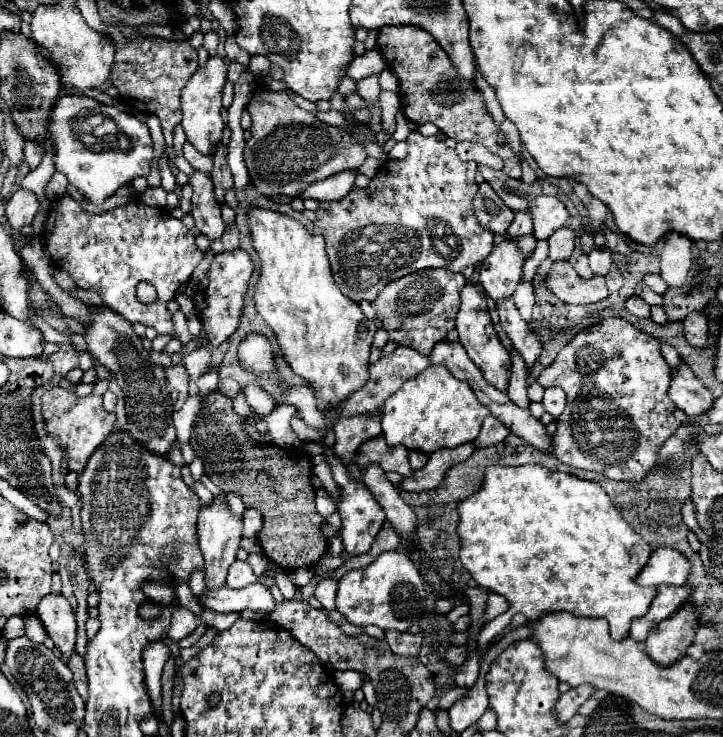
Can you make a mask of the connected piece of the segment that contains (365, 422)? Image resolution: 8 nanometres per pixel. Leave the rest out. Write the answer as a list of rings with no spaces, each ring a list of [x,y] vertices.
[[[359,414],[359,416],[351,416],[351,418],[337,418],[333,432],[335,432],[335,454],[347,464],[351,460],[351,456],[357,452],[357,448],[369,440],[375,438],[377,434],[381,434],[381,420],[383,414]]]

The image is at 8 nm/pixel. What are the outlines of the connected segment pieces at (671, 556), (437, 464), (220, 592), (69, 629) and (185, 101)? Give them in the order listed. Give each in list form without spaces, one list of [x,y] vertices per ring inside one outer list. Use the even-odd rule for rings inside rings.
[[[659,548],[651,554],[645,568],[637,574],[635,582],[639,586],[683,586],[687,582],[689,562],[671,548]]]
[[[463,444],[463,446],[457,446],[455,450],[437,450],[435,454],[429,456],[425,468],[413,472],[415,476],[409,476],[401,482],[401,488],[409,490],[409,492],[423,492],[423,490],[437,488],[439,482],[443,480],[445,472],[453,464],[467,460],[473,450],[475,450],[473,444]]]
[[[255,582],[255,584],[239,588],[239,590],[233,590],[229,586],[207,590],[205,596],[201,598],[201,604],[219,614],[243,612],[243,610],[271,614],[275,610],[277,600],[271,596],[267,586]]]
[[[51,592],[41,598],[35,614],[41,618],[47,634],[55,642],[57,650],[61,650],[65,660],[69,660],[69,656],[73,654],[73,648],[75,648],[77,622],[75,622],[75,616],[73,616],[73,610],[71,610],[71,604],[67,602],[67,598],[63,594]]]
[[[209,56],[207,64],[191,76],[191,80],[181,92],[181,110],[183,110],[181,124],[183,124],[185,136],[201,154],[207,154],[207,156],[211,156],[213,148],[221,142],[223,128],[225,128],[221,118],[221,90],[225,80],[227,80],[227,66],[223,58]]]

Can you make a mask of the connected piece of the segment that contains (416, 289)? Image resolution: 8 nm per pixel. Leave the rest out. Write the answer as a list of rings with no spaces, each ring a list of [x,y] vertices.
[[[427,268],[391,282],[371,304],[377,312],[377,318],[389,332],[389,340],[395,340],[399,346],[409,346],[419,354],[429,354],[433,344],[445,340],[447,332],[455,328],[455,314],[459,312],[459,292],[465,284],[467,280],[463,278],[463,274]]]

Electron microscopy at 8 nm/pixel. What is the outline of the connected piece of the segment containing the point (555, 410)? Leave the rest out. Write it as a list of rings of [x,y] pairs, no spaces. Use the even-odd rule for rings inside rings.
[[[545,388],[545,394],[543,394],[543,400],[541,400],[543,408],[553,416],[553,418],[559,418],[565,404],[567,404],[567,396],[563,394],[563,388]]]

